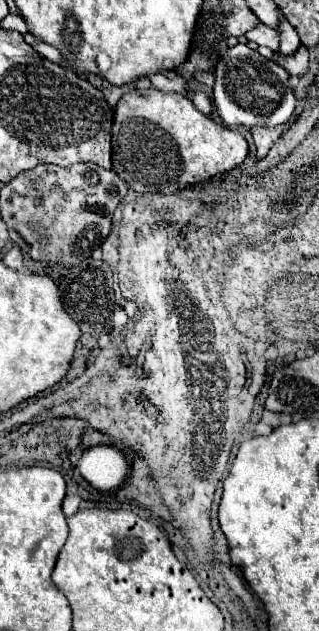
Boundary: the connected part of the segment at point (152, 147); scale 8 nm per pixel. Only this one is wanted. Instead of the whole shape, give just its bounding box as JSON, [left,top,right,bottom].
[111,88,247,194]

